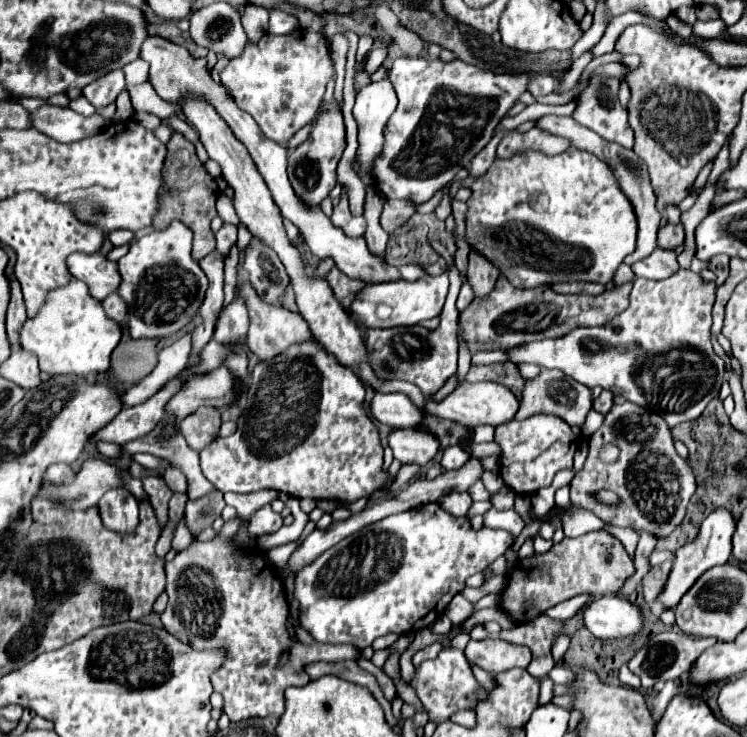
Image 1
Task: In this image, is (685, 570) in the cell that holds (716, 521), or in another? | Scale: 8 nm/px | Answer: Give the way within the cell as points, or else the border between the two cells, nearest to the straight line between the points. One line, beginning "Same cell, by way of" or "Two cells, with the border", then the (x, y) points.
Same cell, by way of (707, 523), (688, 562), (680, 569)

